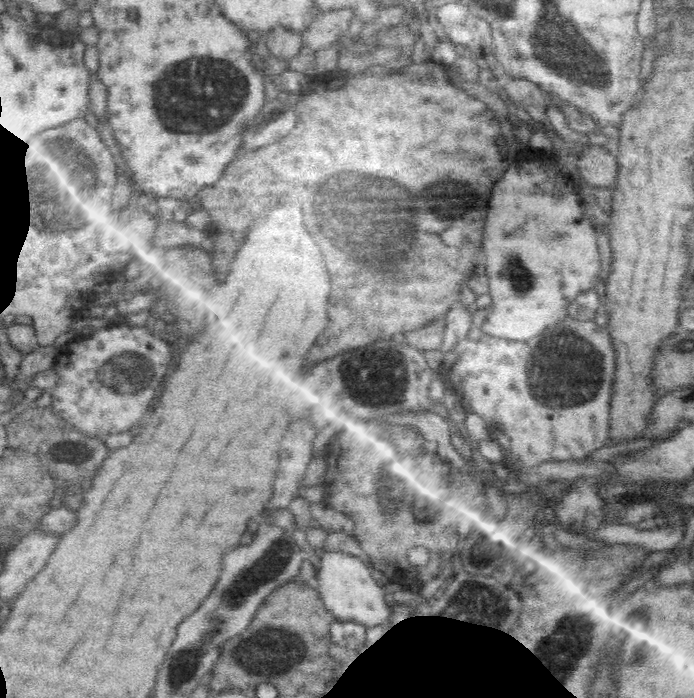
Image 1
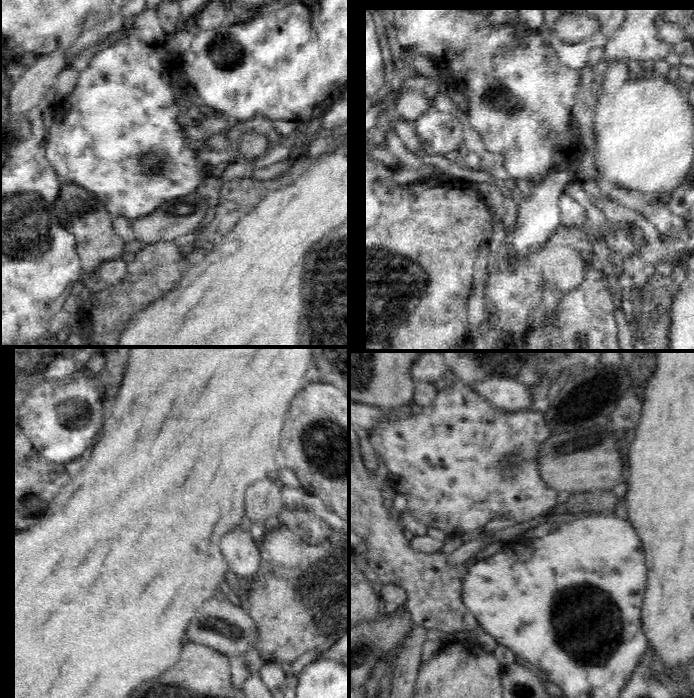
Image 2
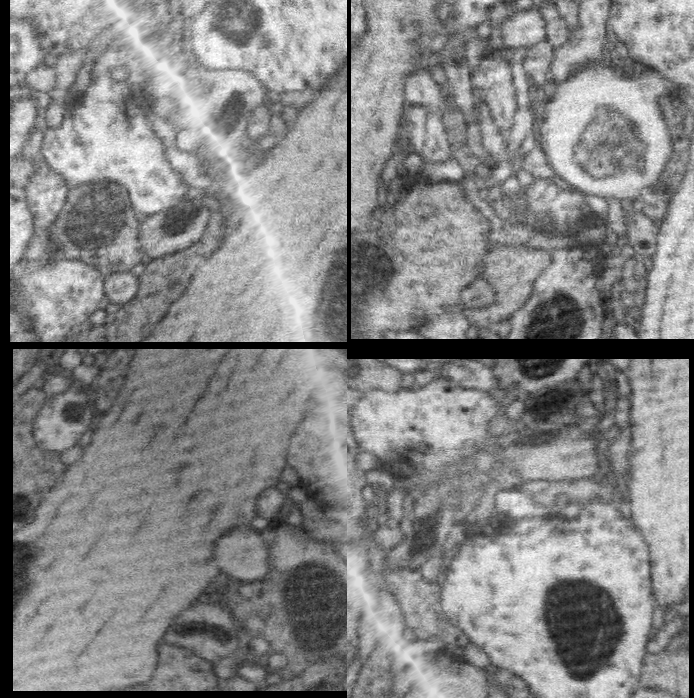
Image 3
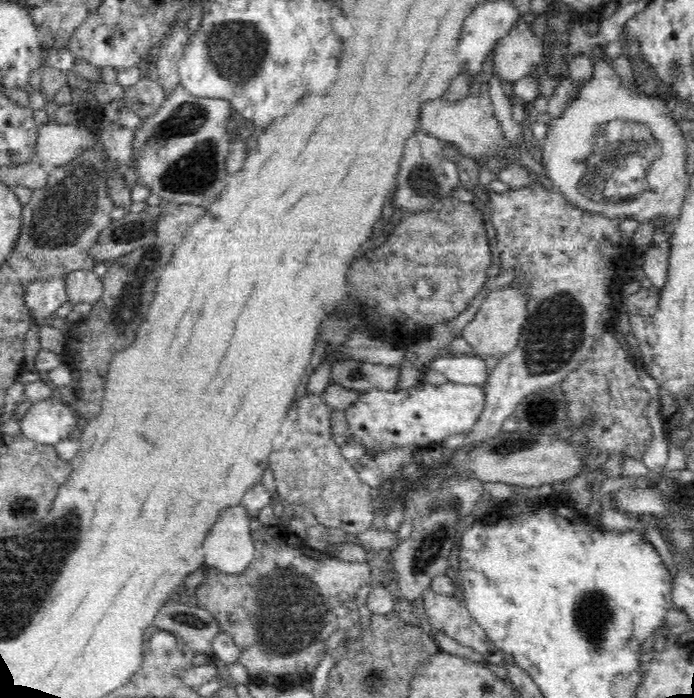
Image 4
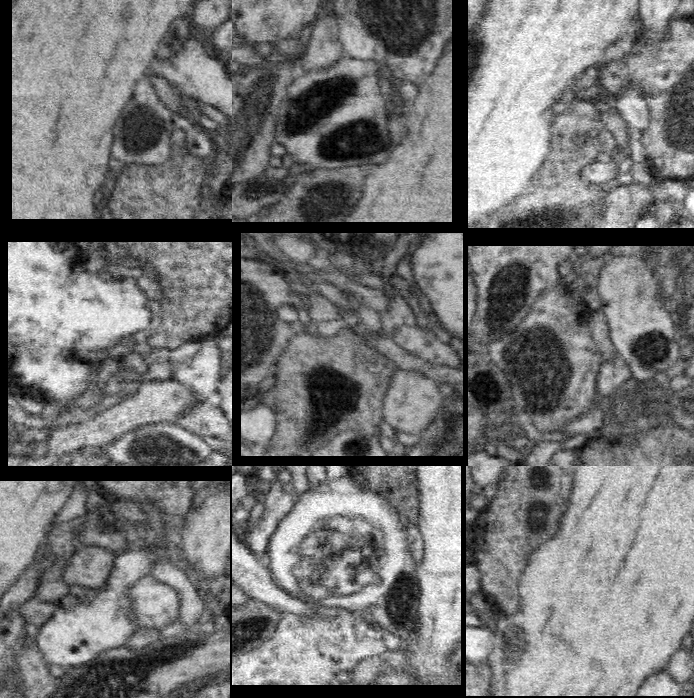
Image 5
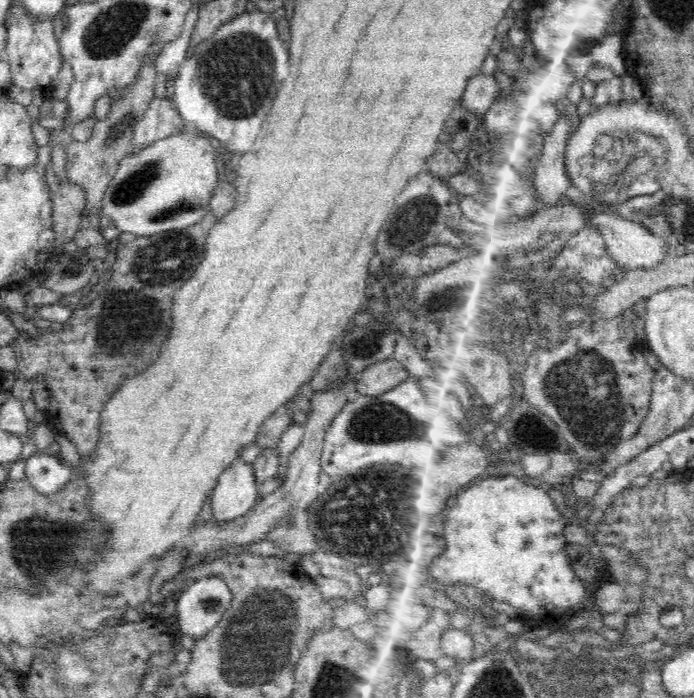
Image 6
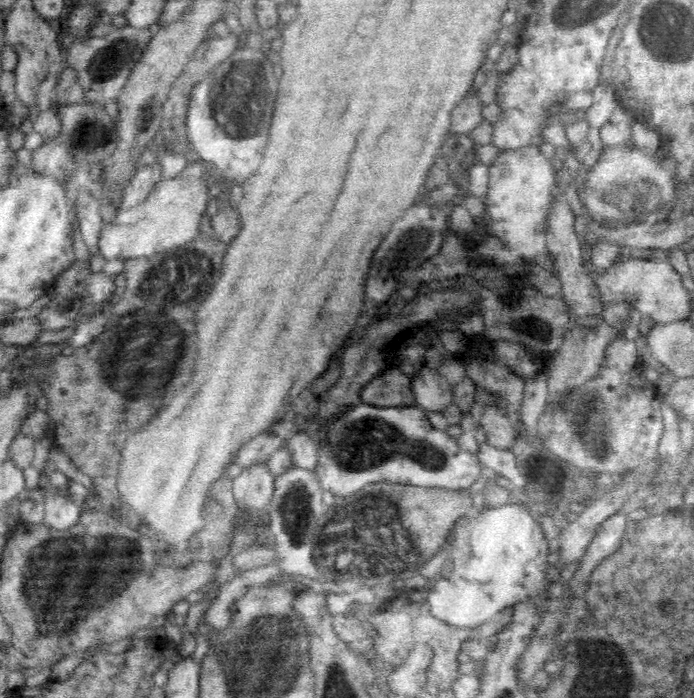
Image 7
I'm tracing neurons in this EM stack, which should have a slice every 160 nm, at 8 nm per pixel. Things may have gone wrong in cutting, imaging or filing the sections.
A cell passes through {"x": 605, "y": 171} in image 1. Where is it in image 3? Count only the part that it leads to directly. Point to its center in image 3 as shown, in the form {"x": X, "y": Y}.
{"x": 512, "y": 271}

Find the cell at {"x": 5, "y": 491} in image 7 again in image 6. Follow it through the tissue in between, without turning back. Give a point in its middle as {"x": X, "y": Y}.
{"x": 3, "y": 448}

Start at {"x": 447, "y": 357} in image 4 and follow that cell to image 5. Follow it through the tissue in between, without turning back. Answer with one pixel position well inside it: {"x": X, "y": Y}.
{"x": 74, "y": 637}

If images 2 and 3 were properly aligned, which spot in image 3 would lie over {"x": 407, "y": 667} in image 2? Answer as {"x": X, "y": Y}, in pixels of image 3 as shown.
{"x": 403, "y": 686}

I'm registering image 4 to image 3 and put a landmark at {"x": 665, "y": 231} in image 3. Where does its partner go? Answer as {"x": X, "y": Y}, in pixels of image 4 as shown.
{"x": 672, "y": 239}

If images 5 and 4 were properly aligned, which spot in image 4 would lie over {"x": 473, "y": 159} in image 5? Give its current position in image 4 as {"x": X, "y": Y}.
{"x": 57, "y": 657}

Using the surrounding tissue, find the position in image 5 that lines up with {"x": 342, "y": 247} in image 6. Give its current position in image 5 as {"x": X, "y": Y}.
{"x": 69, "y": 173}

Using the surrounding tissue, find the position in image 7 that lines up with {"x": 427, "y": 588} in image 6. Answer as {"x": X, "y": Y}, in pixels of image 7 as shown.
{"x": 439, "y": 617}

